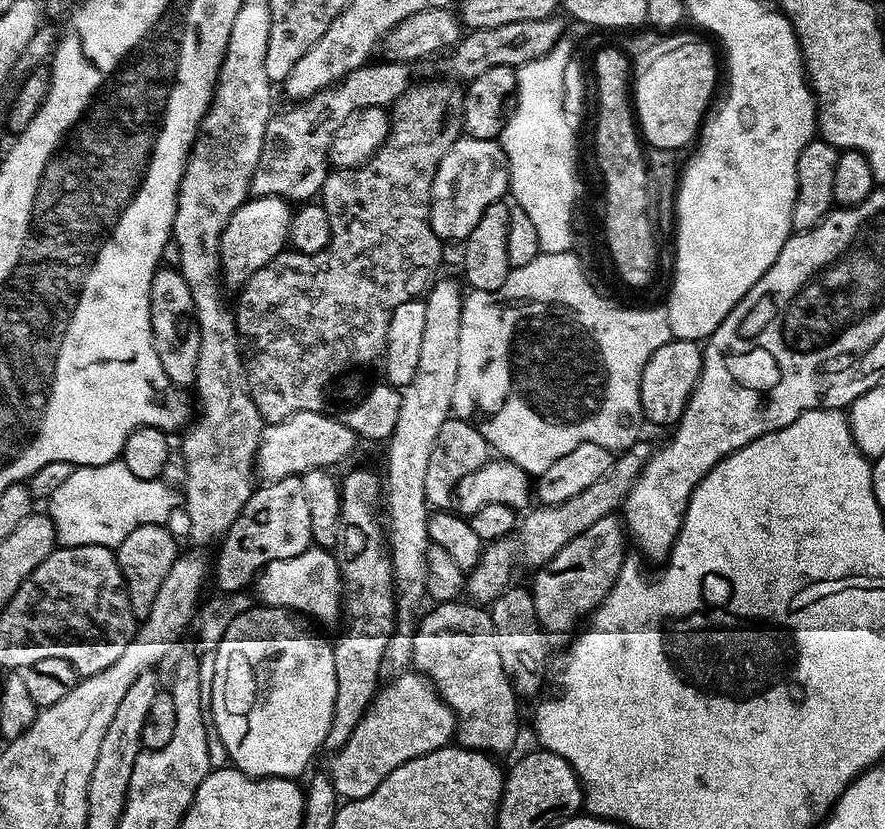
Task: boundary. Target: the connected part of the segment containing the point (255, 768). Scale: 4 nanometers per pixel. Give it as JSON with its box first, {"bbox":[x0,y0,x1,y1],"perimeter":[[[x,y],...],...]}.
{"bbox":[210,606,338,778],"perimeter":[[[253,606],[247,612],[234,618],[226,630],[226,634],[215,645],[216,661],[212,664],[212,688],[210,684],[210,724],[214,729],[214,736],[220,739],[224,752],[229,756],[231,767],[245,772],[247,776],[286,776],[300,778],[304,767],[311,762],[324,746],[324,739],[330,730],[330,722],[334,718],[334,694],[338,691],[338,678],[334,678],[335,647],[328,644],[316,632],[304,628],[305,621],[297,618],[291,611],[283,608],[269,608],[267,606]]]}

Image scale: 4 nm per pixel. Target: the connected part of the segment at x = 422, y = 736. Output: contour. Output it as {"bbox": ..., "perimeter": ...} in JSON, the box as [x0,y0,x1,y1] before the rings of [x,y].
{"bbox":[326,670,456,801],"perimeter":[[[404,670],[397,676],[400,677],[393,684],[386,684],[372,701],[362,722],[354,726],[354,734],[350,734],[346,746],[331,753],[332,765],[327,765],[326,771],[341,801],[366,798],[369,792],[378,790],[398,766],[453,743],[456,716],[441,700],[428,677],[415,670]]]}

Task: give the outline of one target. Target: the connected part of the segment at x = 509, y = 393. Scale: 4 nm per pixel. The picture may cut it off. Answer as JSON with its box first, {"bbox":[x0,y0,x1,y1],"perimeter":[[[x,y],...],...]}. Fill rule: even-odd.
{"bbox":[452,251,673,478],"perimeter":[[[575,251],[562,254],[541,252],[534,258],[534,262],[526,262],[526,266],[511,269],[502,286],[493,292],[469,291],[464,297],[462,306],[462,322],[458,334],[458,378],[454,382],[452,395],[453,409],[461,417],[471,417],[471,412],[477,408],[484,415],[484,421],[479,421],[478,427],[488,439],[488,447],[497,457],[513,460],[518,467],[523,468],[529,477],[539,478],[543,472],[550,470],[562,454],[570,454],[578,446],[586,442],[594,442],[598,446],[607,448],[613,454],[619,454],[632,447],[641,439],[640,424],[645,423],[642,402],[640,401],[640,387],[642,386],[642,372],[646,370],[646,362],[650,362],[650,354],[658,350],[658,346],[666,346],[668,340],[673,339],[668,321],[667,311],[660,308],[623,308],[620,304],[611,304],[606,297],[588,281],[580,260]]]}

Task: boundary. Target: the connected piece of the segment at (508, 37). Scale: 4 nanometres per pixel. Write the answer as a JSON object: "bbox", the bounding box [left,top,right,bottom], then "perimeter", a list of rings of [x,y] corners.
{"bbox":[444,18,564,82],"perimeter":[[[556,18],[506,22],[506,26],[478,28],[469,31],[460,43],[447,53],[449,56],[444,64],[444,72],[448,76],[457,76],[458,79],[464,80],[463,82],[470,82],[475,76],[494,66],[516,70],[534,58],[545,56],[564,35],[564,28]]]}

